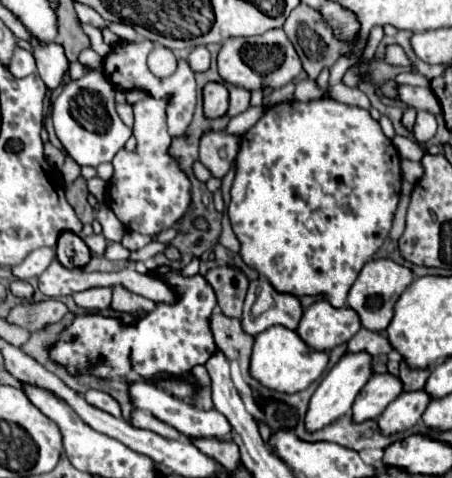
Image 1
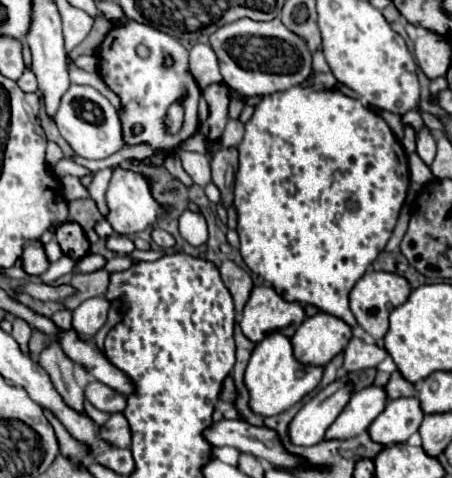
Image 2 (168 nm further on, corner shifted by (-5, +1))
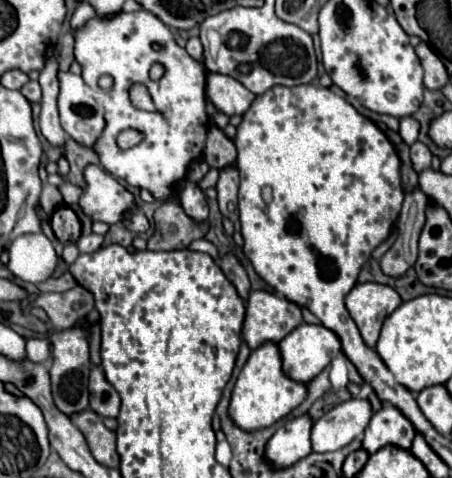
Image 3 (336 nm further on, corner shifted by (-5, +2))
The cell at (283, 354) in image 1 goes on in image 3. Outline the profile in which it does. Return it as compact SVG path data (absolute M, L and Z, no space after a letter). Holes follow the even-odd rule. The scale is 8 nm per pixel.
M262 345L254 349L238 375L238 381L232 391L228 415L242 431L258 431L274 425L282 417L286 417L292 409L296 409L306 399L306 385L288 379L282 373L282 359L278 353L278 345Z

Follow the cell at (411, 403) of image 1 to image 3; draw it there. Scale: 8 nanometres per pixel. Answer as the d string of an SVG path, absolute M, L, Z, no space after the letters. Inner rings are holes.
M384 405L376 411L364 431L362 447L372 455L384 445L396 445L400 449L410 449L414 441L412 423L392 405Z

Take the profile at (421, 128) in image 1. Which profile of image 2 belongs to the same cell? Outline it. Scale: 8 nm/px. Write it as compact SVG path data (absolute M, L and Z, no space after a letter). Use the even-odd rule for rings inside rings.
M424 126L424 128L418 132L416 142L418 142L418 156L420 156L426 164L432 164L434 154L436 154L436 140L434 140L434 136L430 134L430 128L428 128L428 126Z

